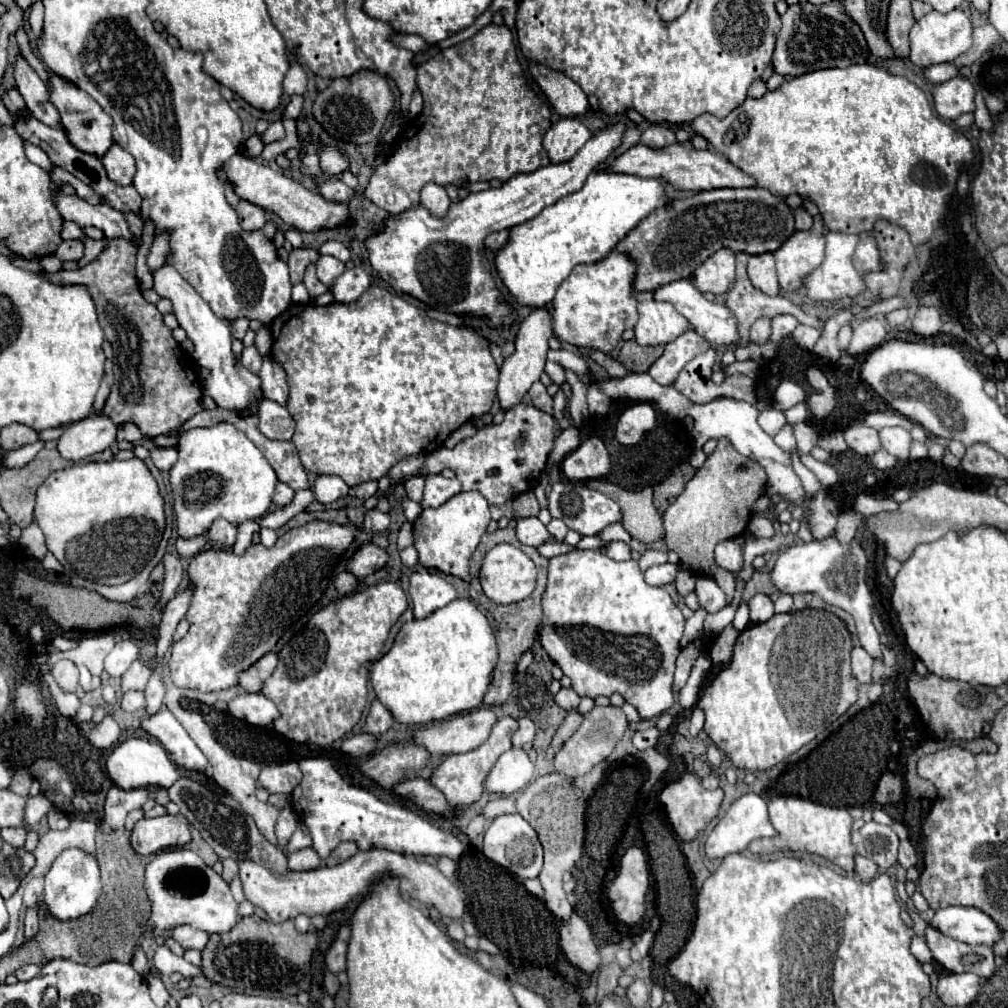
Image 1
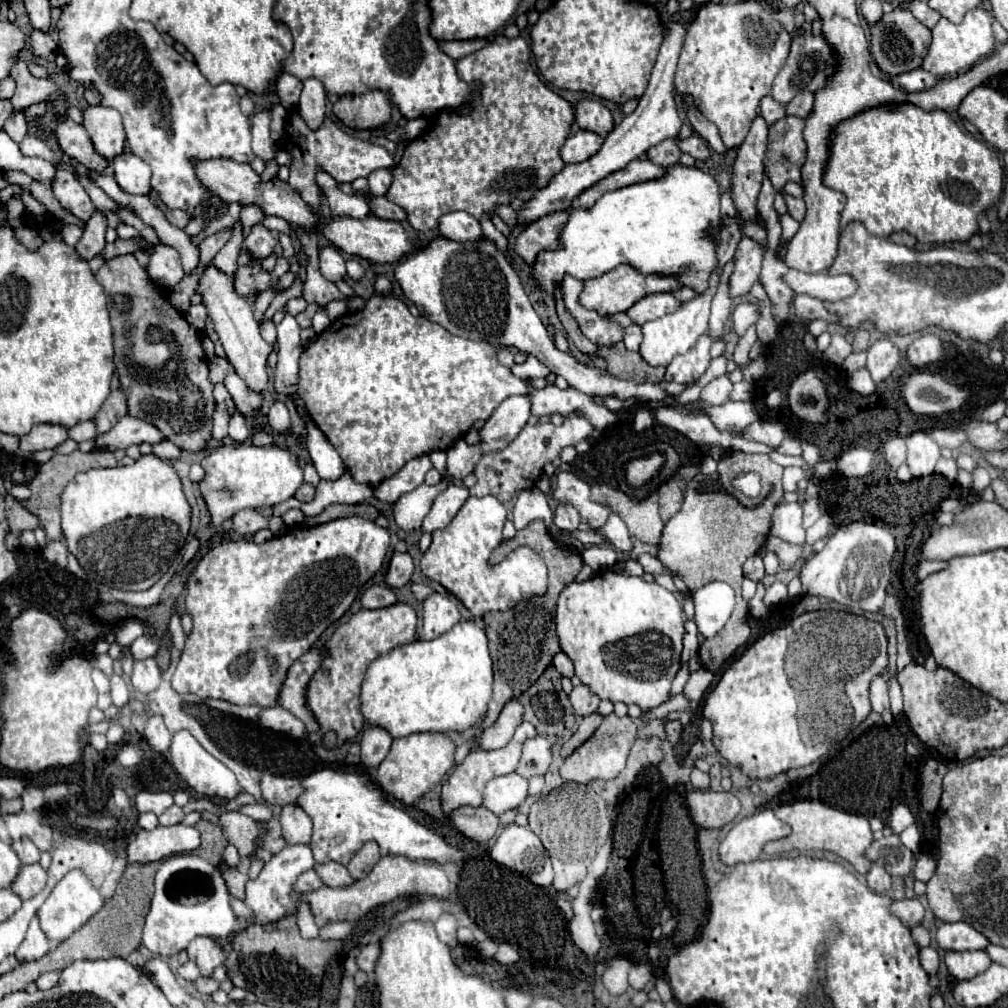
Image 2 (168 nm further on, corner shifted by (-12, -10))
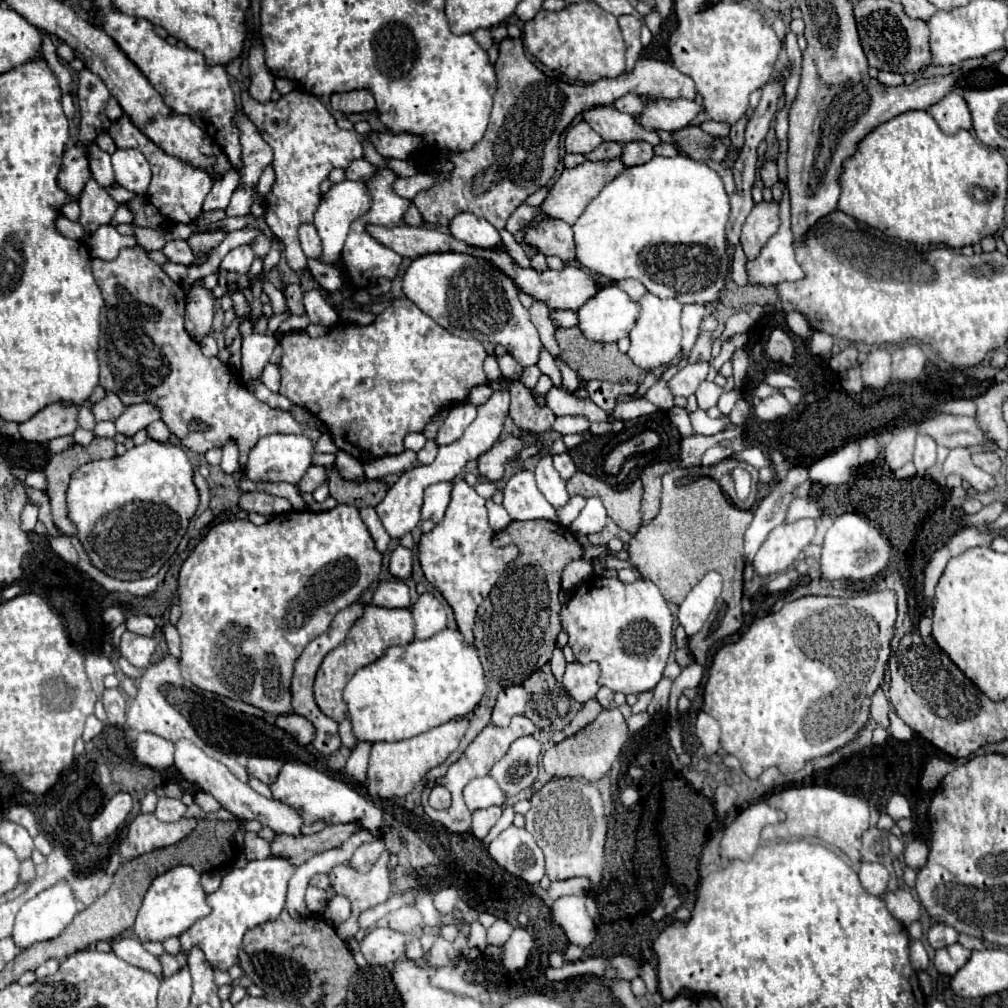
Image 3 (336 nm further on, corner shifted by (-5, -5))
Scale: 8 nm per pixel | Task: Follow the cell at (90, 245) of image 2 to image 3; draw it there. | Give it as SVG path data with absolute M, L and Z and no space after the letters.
M90 180L86 184L78 204L80 204L78 224L82 224L82 228L88 234L94 234L100 226L110 224L110 220L112 220L112 216L114 216L114 212L118 208L118 204L94 180Z

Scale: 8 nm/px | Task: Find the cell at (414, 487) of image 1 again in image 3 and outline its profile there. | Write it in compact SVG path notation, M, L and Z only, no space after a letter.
M428 440L428 444L418 452L418 462L420 464L432 464L436 458L436 450L438 450L438 444L434 440Z

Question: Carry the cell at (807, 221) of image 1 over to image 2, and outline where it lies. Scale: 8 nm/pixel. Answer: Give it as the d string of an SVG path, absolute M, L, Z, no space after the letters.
M783 193L783 197L785 197L787 211L791 213L791 217L795 217L797 221L803 221L803 217L805 217L805 203L803 203L803 199L791 197L791 195L787 195L787 193Z

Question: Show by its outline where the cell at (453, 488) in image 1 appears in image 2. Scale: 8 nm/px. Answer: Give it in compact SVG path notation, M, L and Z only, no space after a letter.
M449 485L435 501L433 507L429 511L429 515L423 521L423 531L437 531L443 529L451 523L451 519L457 515L457 511L461 509L461 505L465 503L465 499L469 497L469 491L465 487L459 485Z

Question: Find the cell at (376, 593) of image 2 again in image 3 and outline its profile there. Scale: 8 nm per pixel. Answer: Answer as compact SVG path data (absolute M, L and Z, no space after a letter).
M384 580L374 590L372 604L384 606L384 608L408 608L410 604L408 586L400 580Z

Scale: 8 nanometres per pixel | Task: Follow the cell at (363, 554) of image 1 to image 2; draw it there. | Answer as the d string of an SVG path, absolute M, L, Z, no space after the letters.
M393 553L391 563L389 563L389 571L385 575L385 583L389 587L403 587L405 583L409 583L413 575L413 559L409 553Z

